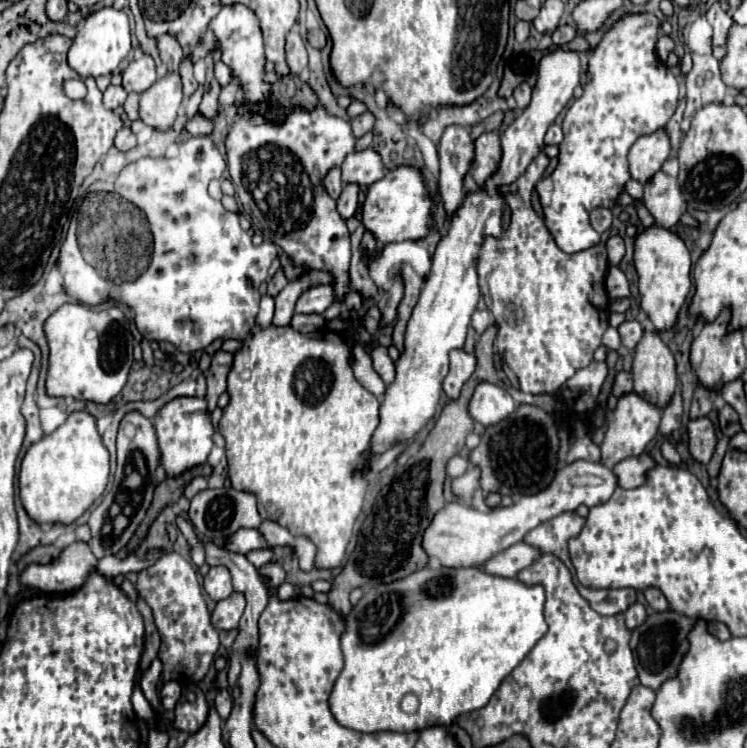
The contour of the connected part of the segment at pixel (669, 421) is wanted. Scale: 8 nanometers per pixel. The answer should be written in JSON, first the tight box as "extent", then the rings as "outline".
{"extent":[659,390,683,436],"outline":[[[677,390],[677,394],[673,396],[671,404],[661,412],[661,426],[659,432],[663,436],[671,436],[673,430],[681,428],[681,414],[683,414],[683,406],[681,406],[681,390]]]}

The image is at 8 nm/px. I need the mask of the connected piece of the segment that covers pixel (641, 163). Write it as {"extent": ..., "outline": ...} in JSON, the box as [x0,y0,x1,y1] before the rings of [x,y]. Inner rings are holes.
{"extent":[629,128,671,184],"outline":[[[659,128],[659,132],[653,132],[653,134],[641,136],[629,150],[631,178],[645,184],[657,170],[661,170],[669,152],[671,152],[671,144],[665,128]]]}

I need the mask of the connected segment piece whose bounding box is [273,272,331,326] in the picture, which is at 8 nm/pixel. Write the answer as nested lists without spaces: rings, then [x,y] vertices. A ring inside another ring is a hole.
[[[309,272],[307,276],[301,276],[295,282],[289,282],[277,296],[275,296],[275,316],[273,316],[273,324],[275,326],[287,326],[291,322],[293,310],[295,310],[295,302],[301,296],[303,290],[317,286],[317,284],[329,284],[331,276],[327,276],[327,272]]]

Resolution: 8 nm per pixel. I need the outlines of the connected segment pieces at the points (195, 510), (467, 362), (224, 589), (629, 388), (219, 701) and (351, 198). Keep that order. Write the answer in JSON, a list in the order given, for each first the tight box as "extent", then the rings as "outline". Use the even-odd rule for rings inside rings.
[{"extent":[187,488,261,544],"outline":[[[219,488],[219,490],[203,490],[191,500],[191,508],[187,512],[189,522],[203,542],[221,544],[223,538],[233,534],[239,528],[257,528],[261,524],[261,516],[257,512],[257,500],[249,492],[239,492],[235,488]]]},{"extent":[443,350,477,400],"outline":[[[453,350],[449,354],[449,374],[445,376],[443,380],[443,390],[445,394],[455,400],[459,398],[459,392],[461,392],[461,386],[469,380],[469,376],[473,374],[475,370],[475,364],[477,364],[477,358],[473,354],[467,354],[465,350]]]},{"extent":[203,566,233,600],"outline":[[[211,566],[205,580],[203,580],[205,592],[215,600],[223,600],[233,594],[233,584],[231,584],[231,574],[225,566]]]},{"extent":[613,372,633,398],"outline":[[[619,372],[617,378],[615,378],[615,384],[613,384],[613,394],[619,398],[619,396],[631,394],[631,392],[633,392],[633,380],[631,380],[631,374]]]},{"extent":[215,688,233,720],"outline":[[[227,688],[219,690],[217,696],[215,696],[215,708],[217,708],[217,712],[219,712],[219,716],[221,716],[223,720],[229,718],[229,714],[231,714],[231,706],[233,706],[233,698],[231,698],[229,690],[227,690]]]},{"extent":[337,184,359,220],"outline":[[[347,184],[341,192],[341,196],[337,198],[337,212],[343,216],[343,220],[347,220],[355,214],[357,194],[359,194],[359,186],[357,184]]]}]

